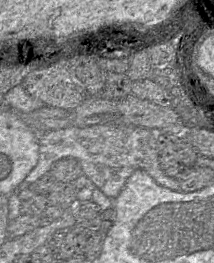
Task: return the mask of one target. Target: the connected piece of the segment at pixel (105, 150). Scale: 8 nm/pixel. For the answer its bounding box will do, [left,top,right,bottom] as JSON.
[22,123,181,199]

